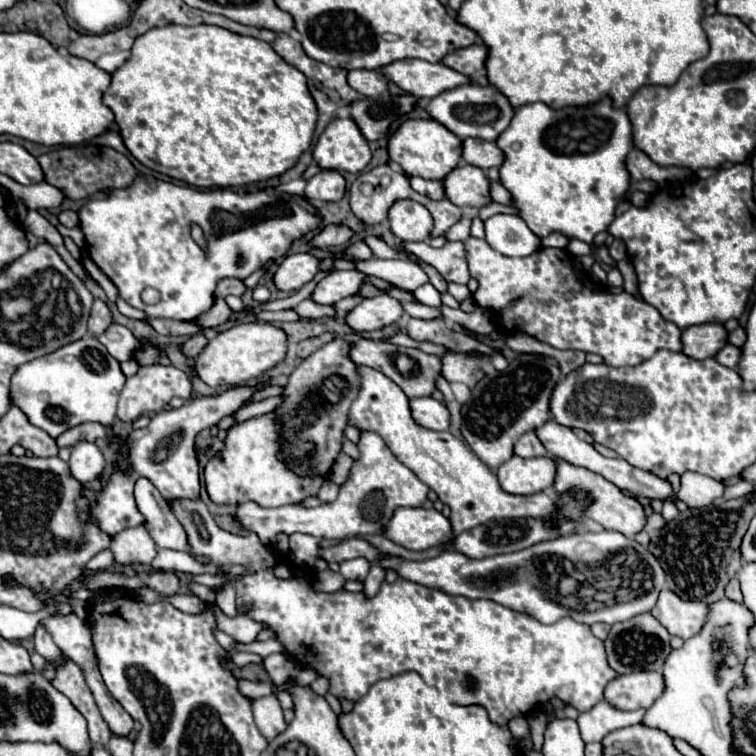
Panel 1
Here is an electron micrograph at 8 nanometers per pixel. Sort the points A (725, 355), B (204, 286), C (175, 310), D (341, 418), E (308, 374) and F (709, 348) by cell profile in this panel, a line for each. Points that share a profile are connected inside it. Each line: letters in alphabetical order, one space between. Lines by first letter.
A
B C
D E
F

